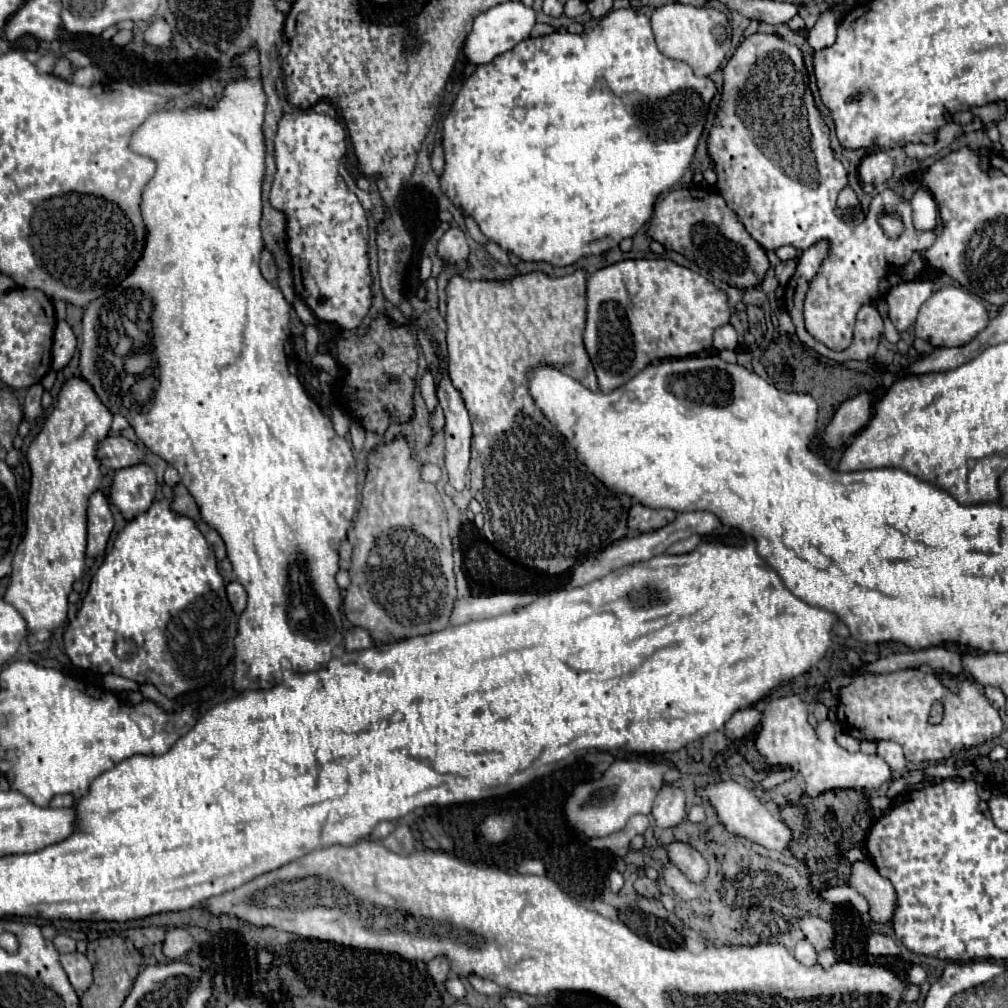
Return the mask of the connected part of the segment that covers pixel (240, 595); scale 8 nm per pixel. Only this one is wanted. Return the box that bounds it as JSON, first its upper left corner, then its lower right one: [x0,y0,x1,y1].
[226,582,246,614]

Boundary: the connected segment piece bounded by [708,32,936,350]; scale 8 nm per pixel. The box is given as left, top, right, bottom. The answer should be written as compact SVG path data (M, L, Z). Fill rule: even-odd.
M756 32L736 48L724 66L722 102L708 138L708 150L716 164L716 186L720 196L740 216L740 222L762 248L776 250L786 244L794 248L810 248L822 238L830 242L830 256L824 260L820 272L810 282L810 290L804 302L806 330L824 346L832 350L846 350L852 340L852 328L860 306L872 304L876 298L886 296L886 292L892 288L892 278L896 286L900 282L918 278L918 274L924 270L924 252L936 240L936 232L916 230L912 224L910 202L900 198L892 188L886 188L872 199L864 221L857 226L848 225L834 214L836 196L846 186L846 170L842 162L838 162L832 154L830 132L814 106L814 98L808 86L808 72L804 68L798 46L788 44L776 34ZM884 210L896 210L904 220L904 234L898 240L886 238L878 226L878 216Z

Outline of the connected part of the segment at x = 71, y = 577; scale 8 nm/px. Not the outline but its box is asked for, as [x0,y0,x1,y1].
[4,378,112,652]

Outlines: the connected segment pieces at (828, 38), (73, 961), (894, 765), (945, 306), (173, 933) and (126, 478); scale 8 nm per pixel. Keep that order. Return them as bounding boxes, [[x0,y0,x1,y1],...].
[[806,10,840,50],[60,952,92,994],[878,740,906,772],[914,286,988,346],[164,928,194,960],[110,464,156,520]]

